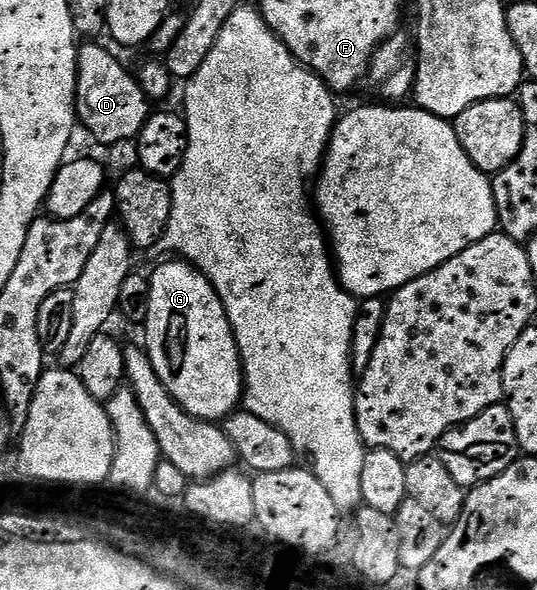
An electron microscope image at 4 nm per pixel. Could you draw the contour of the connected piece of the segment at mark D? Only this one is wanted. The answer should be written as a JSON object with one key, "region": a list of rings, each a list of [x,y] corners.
{"region":[[[83,45],[78,51],[78,100],[76,103],[76,118],[79,123],[86,125],[86,130],[98,142],[106,146],[114,146],[117,142],[137,139],[142,131],[142,125],[152,113],[151,99],[140,88],[137,77],[126,71],[126,66],[110,50],[102,46]]]}

